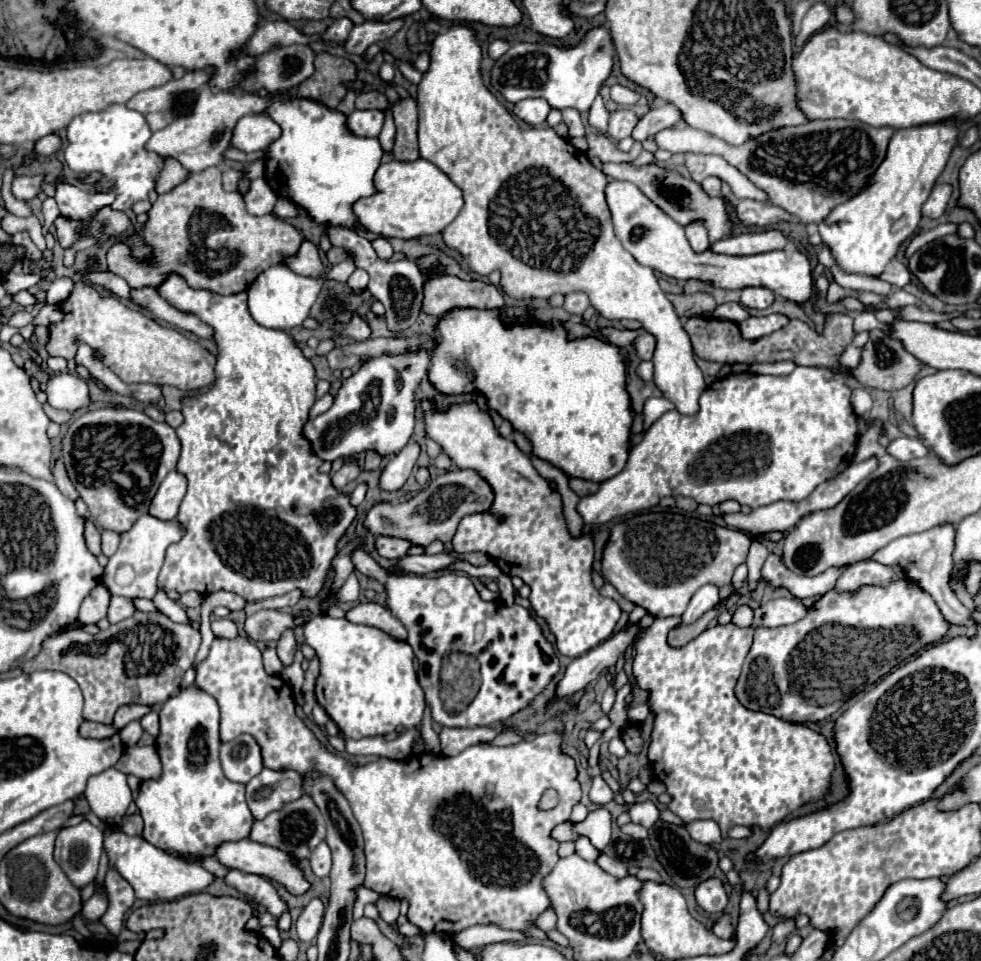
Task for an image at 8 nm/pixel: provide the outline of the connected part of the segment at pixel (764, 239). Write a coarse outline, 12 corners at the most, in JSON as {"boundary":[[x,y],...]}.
{"boundary":[[779,230],[747,232],[711,244],[713,252],[749,256],[783,250]]}

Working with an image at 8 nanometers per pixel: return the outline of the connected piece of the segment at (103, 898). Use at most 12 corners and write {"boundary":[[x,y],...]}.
{"boundary":[[99,888],[85,904],[83,918],[99,920],[109,908],[105,888]]}

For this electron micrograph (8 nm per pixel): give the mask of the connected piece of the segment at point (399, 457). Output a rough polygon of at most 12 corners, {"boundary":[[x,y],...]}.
{"boundary":[[411,440],[381,474],[383,490],[399,490],[419,456]]}

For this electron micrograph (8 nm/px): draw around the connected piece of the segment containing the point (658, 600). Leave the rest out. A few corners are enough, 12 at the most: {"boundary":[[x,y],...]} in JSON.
{"boundary":[[643,512],[611,530],[603,578],[651,616],[731,584],[755,538]]}

